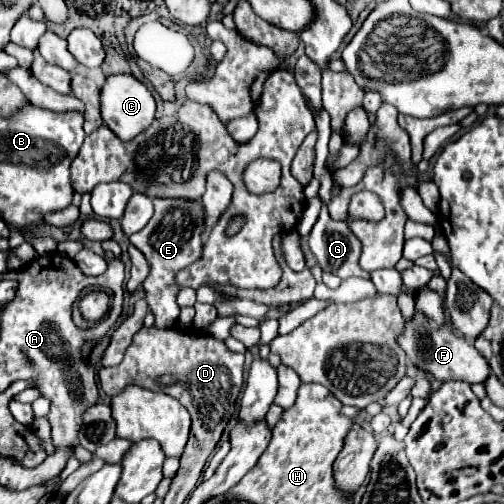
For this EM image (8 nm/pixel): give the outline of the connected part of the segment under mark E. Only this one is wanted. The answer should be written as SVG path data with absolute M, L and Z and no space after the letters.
M153 199L155 215L149 223L133 233L129 241L147 257L151 265L151 273L143 283L145 301L155 315L155 327L175 327L180 314L177 304L179 285L175 281L177 273L187 265L201 259L203 251L203 231L205 231L205 209L201 199Z

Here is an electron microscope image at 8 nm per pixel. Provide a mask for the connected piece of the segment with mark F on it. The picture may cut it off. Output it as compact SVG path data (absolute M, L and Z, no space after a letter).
M415 313L413 319L405 321L405 327L397 337L397 345L405 351L411 365L425 373L431 373L439 381L459 379L465 383L483 383L483 379L489 375L489 367L483 355L479 355L479 351L465 337L457 337L447 323L437 327L423 313Z

